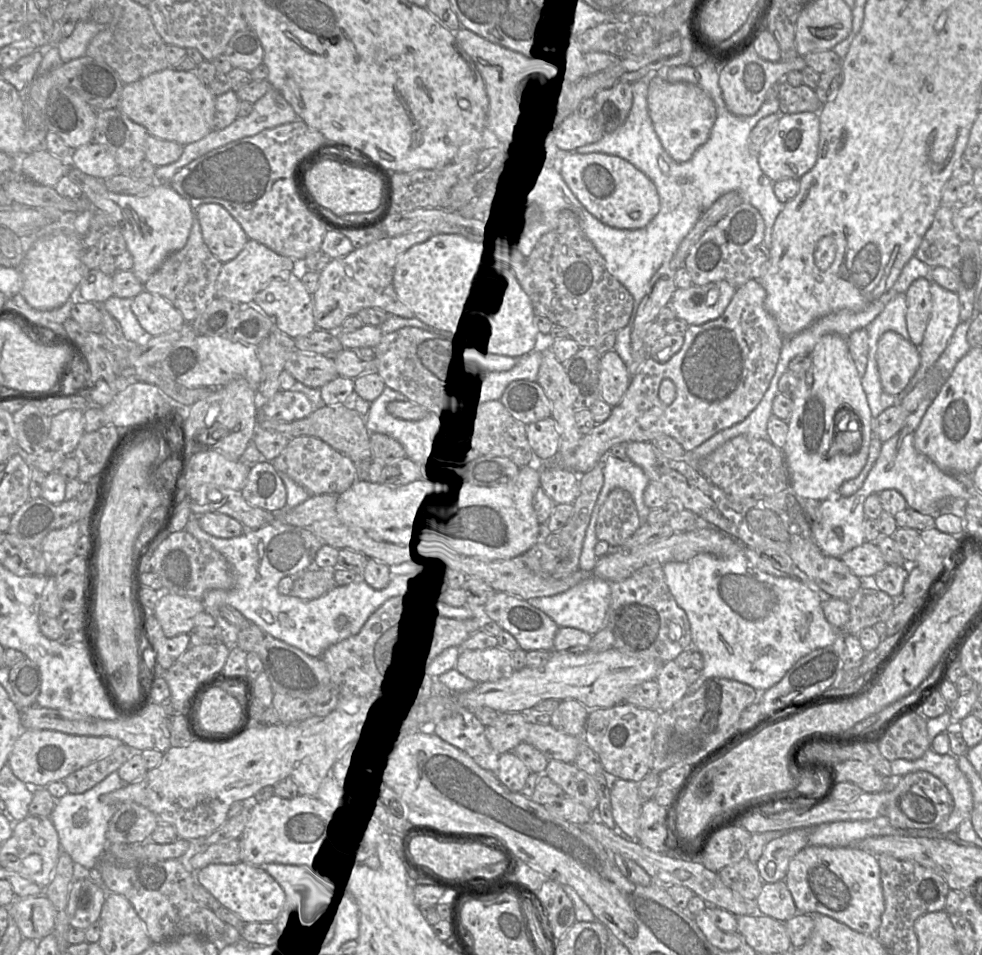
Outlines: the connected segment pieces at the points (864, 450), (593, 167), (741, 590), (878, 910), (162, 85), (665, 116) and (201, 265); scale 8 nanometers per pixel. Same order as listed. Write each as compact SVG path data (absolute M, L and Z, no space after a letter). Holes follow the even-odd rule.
M826 334L817 342L809 356L811 359L809 368L797 375L799 382L792 395L793 409L787 421L788 433L783 452L789 470L790 489L792 492L800 499L824 501L829 497L837 496L841 485L857 477L865 466L868 459L870 443L873 438L873 417L862 387L862 377L859 376L853 359L850 356L847 338L838 334ZM840 410L856 414L860 421L862 443L860 448L852 454L837 453L830 457L829 451L836 435L835 426Z
M603 153L560 154L559 171L563 181L585 209L601 223L616 229L646 227L660 210L654 183L628 161Z
M699 553L693 558L684 562L668 562L663 565L664 579L669 587L678 606L684 610L690 623L692 647L697 649L703 656L704 667L700 671L699 678L689 685L687 694L696 692L701 685L710 678L725 678L735 680L753 687L755 690L765 692L779 683L786 673L802 657L812 651L832 645L838 637L838 630L835 629L825 618L822 609L822 596L812 590L807 584L794 577L777 577L770 575L753 566L744 555L725 559L709 553Z
M808 845L790 860L785 883L798 913L826 915L856 932L876 936L885 910L885 901L880 866L873 853L857 846Z
M168 67L124 85L116 109L146 128L149 135L185 146L214 130L215 101L216 97L195 72Z
M663 74L651 75L647 83L648 111L663 148L676 162L689 161L710 137L716 121L713 100L701 87L687 82L670 83L663 78Z
M195 209L186 245L166 258L160 268L144 284L144 289L166 298L181 312L186 323L193 323L203 313L208 303L216 297L216 280L222 265L223 263L211 253L203 240Z

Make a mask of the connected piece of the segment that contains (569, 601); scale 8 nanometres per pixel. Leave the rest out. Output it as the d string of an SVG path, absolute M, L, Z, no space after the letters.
M591 576L567 591L552 596L530 598L526 601L548 615L558 627L572 627L594 635L606 626L606 614L610 605L610 595L609 582Z

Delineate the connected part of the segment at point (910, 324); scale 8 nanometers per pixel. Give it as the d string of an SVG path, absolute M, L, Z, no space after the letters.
M921 277L915 280L906 294L906 327L910 341L919 347L924 339L925 330L932 310L931 279Z

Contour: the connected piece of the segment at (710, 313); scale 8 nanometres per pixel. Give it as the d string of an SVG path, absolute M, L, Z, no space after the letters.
M726 281L708 283L702 286L691 285L689 288L677 288L670 305L675 311L676 319L684 320L688 325L701 325L720 317L729 305L736 288Z

